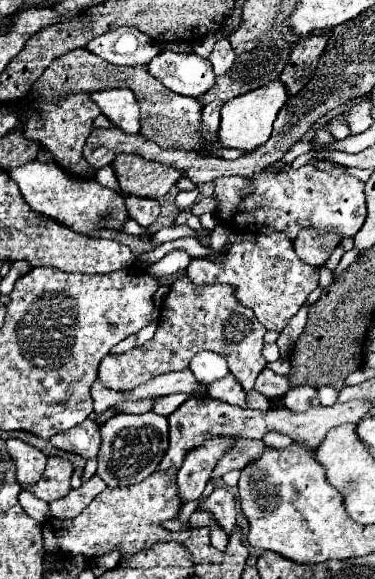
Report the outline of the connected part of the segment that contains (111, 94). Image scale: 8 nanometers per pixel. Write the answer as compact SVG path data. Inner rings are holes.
M112 88L90 94L92 100L98 104L102 114L120 130L128 134L140 132L140 120L138 120L138 102L134 98L134 92L128 88Z

